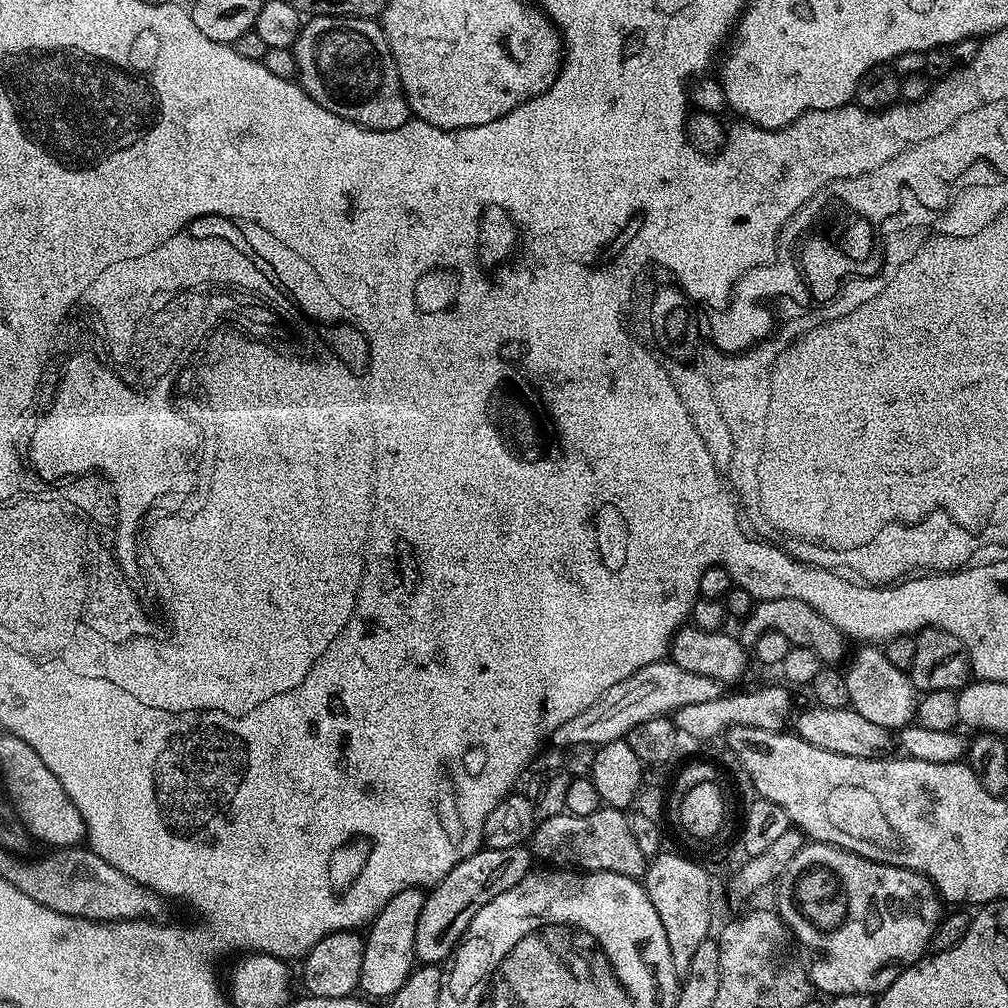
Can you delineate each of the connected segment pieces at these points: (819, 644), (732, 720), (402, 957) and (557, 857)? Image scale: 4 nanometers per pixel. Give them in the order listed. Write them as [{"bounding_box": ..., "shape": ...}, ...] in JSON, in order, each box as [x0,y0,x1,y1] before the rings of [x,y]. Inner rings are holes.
[{"bounding_box":[738,598,846,665],"shape":[[[774,598],[753,603],[747,615],[739,622],[741,624],[738,639],[745,646],[755,646],[758,638],[762,638],[762,634],[774,631],[783,634],[794,646],[806,646],[814,650],[825,665],[839,665],[841,663],[839,660],[844,656],[844,643],[846,643],[844,633],[834,626],[834,622],[822,618],[822,614],[814,610],[814,606],[798,602],[798,598]]]},{"bounding_box":[674,684,793,740],"shape":[[[772,684],[769,688],[758,688],[754,692],[736,692],[725,694],[714,698],[714,702],[698,702],[695,706],[682,706],[674,713],[674,723],[681,733],[684,732],[692,740],[712,740],[715,736],[723,737],[729,728],[741,728],[750,726],[754,730],[770,730],[771,732],[781,731],[785,726],[784,719],[793,711],[792,700],[788,697],[789,689],[787,687],[779,688],[778,685]]]},{"bounding_box":[359,888,425,998],"shape":[[[424,888],[402,890],[398,894],[394,894],[394,898],[390,898],[390,902],[386,902],[384,909],[376,915],[375,920],[371,921],[364,936],[359,987],[359,991],[365,997],[391,998],[395,992],[402,990],[406,978],[417,963],[414,950],[414,930],[418,930],[418,914],[422,914],[425,895]]]},{"bounding_box":[530,806,649,878],"shape":[[[602,806],[594,814],[562,812],[535,825],[530,837],[530,851],[537,861],[552,866],[567,866],[585,872],[613,872],[640,878],[648,867],[649,857],[642,854],[638,838],[634,838],[628,816],[619,808]]]}]

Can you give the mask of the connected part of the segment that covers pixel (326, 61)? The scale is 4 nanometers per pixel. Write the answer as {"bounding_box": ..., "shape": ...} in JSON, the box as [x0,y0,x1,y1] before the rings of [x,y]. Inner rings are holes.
{"bounding_box":[294,16,410,132],"shape":[[[313,16],[301,27],[294,45],[298,83],[318,106],[375,132],[394,130],[410,119],[408,100],[404,97],[398,66],[376,20],[359,20],[353,16]]]}

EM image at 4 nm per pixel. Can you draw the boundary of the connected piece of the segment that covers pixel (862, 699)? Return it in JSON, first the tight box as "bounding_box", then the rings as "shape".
{"bounding_box":[844,646,918,730],"shape":[[[860,646],[853,654],[853,664],[846,668],[844,677],[846,686],[850,690],[850,706],[866,722],[874,722],[889,730],[905,728],[913,723],[916,715],[918,693],[912,686],[909,673],[905,669],[894,666],[890,658],[876,646]]]}

